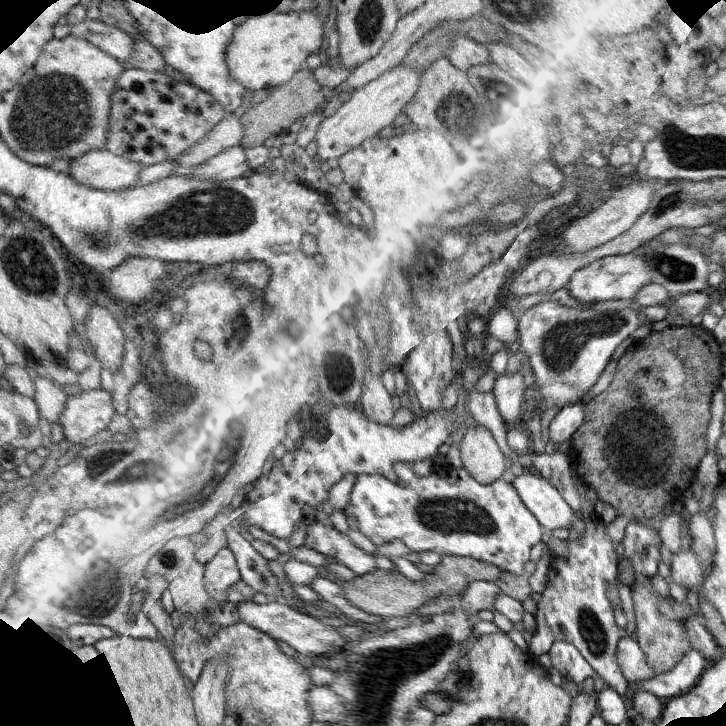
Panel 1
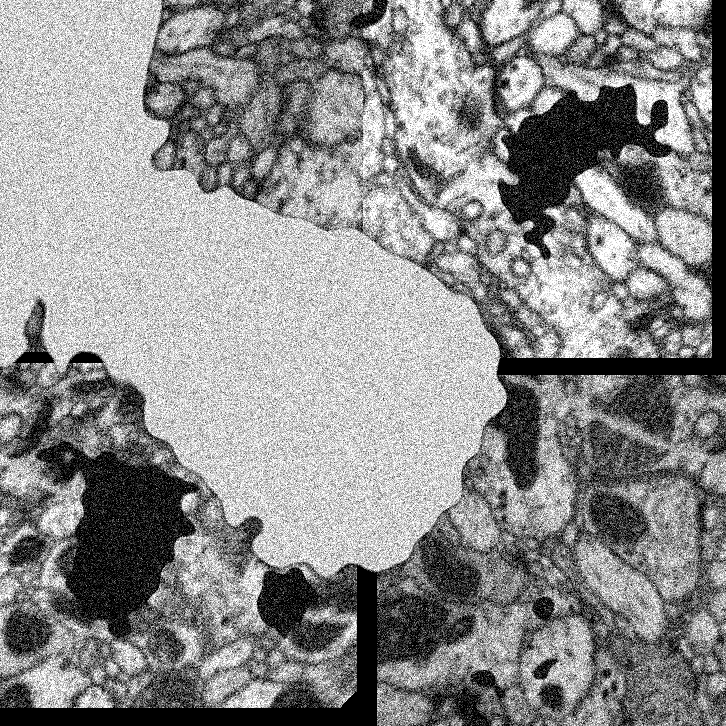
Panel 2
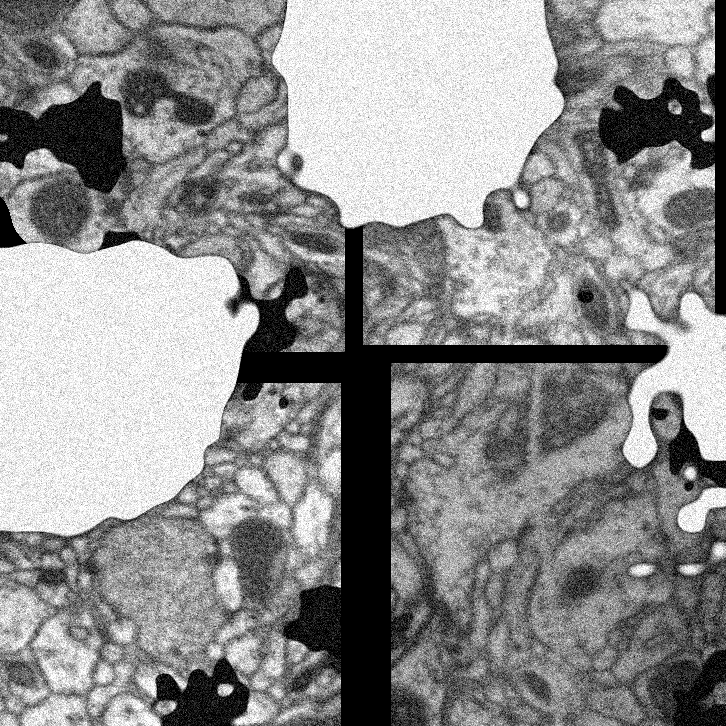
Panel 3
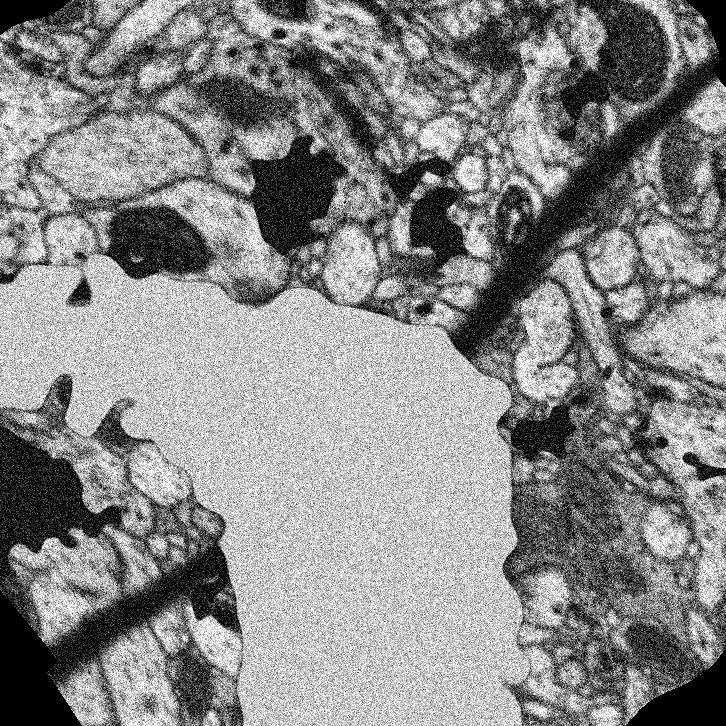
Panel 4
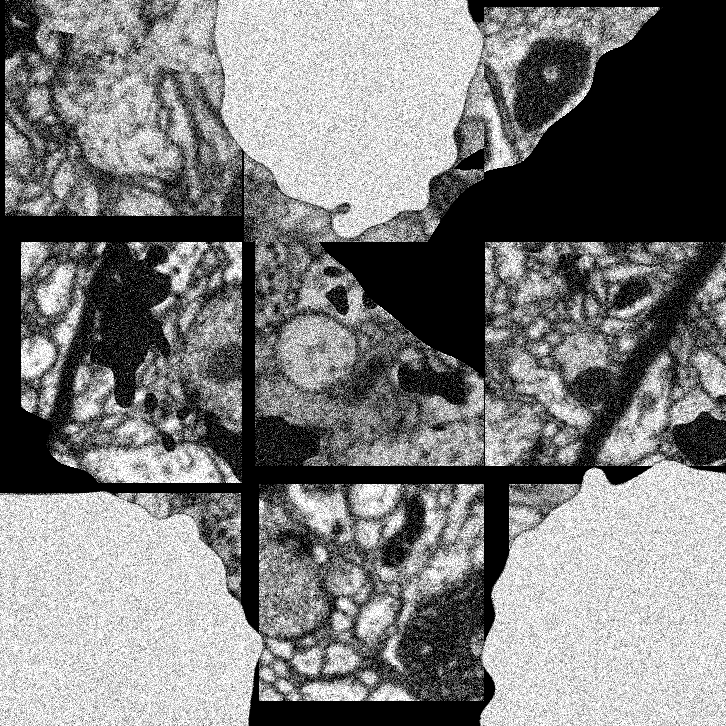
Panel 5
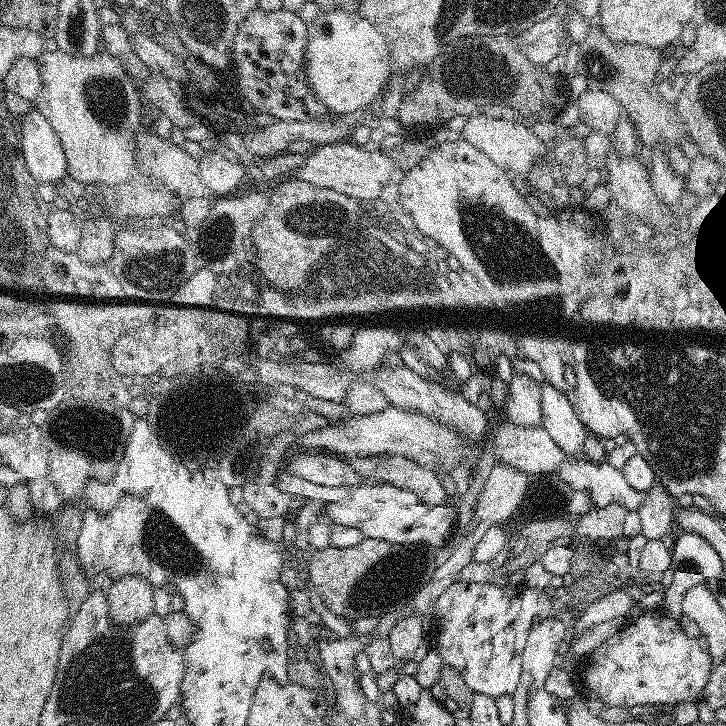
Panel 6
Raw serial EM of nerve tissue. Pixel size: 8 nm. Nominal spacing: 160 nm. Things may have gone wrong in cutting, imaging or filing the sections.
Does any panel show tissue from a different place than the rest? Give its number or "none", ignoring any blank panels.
4

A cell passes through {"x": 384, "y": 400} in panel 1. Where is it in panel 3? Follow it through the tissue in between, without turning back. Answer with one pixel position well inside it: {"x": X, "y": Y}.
{"x": 403, "y": 340}

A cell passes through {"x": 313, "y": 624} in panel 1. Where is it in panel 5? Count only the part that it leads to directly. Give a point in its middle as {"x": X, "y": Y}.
{"x": 510, "y": 257}

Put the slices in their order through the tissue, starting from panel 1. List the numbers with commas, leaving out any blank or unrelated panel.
1, 5, 3, 6, 2

